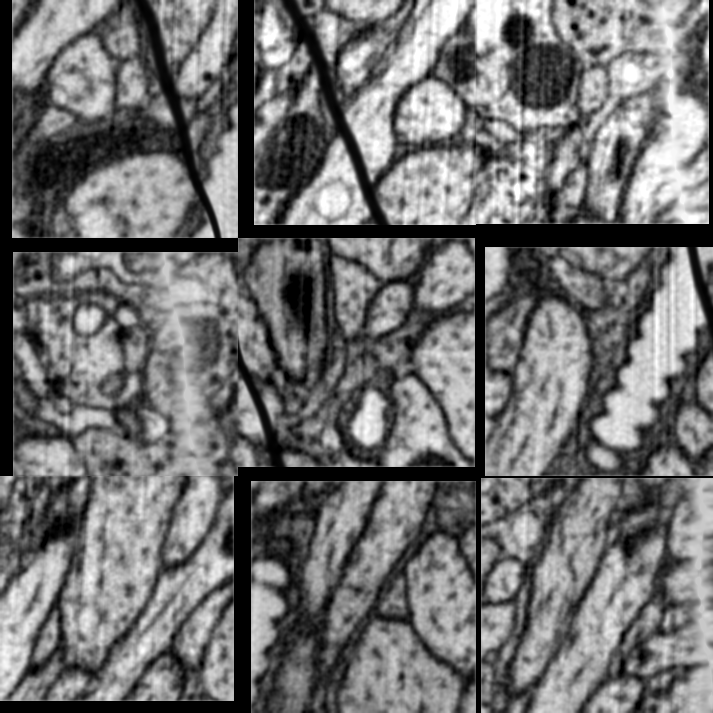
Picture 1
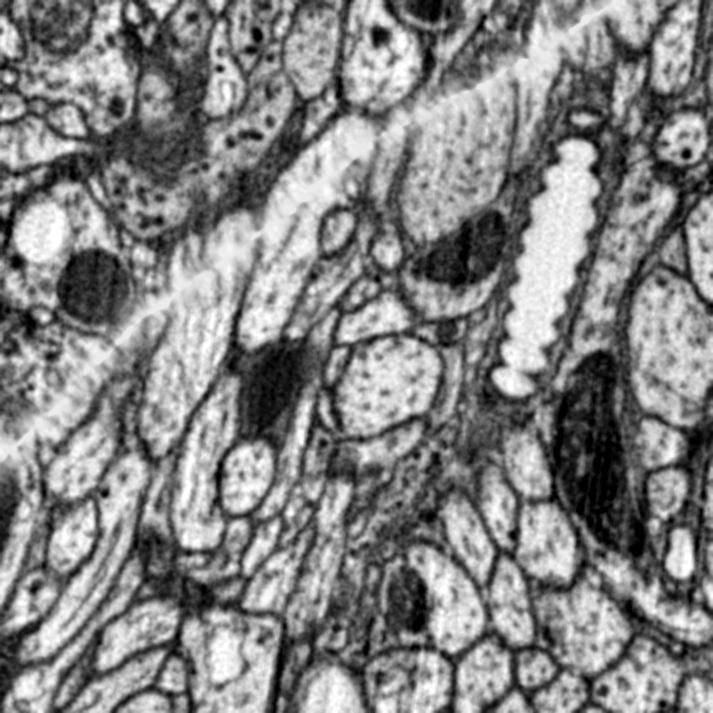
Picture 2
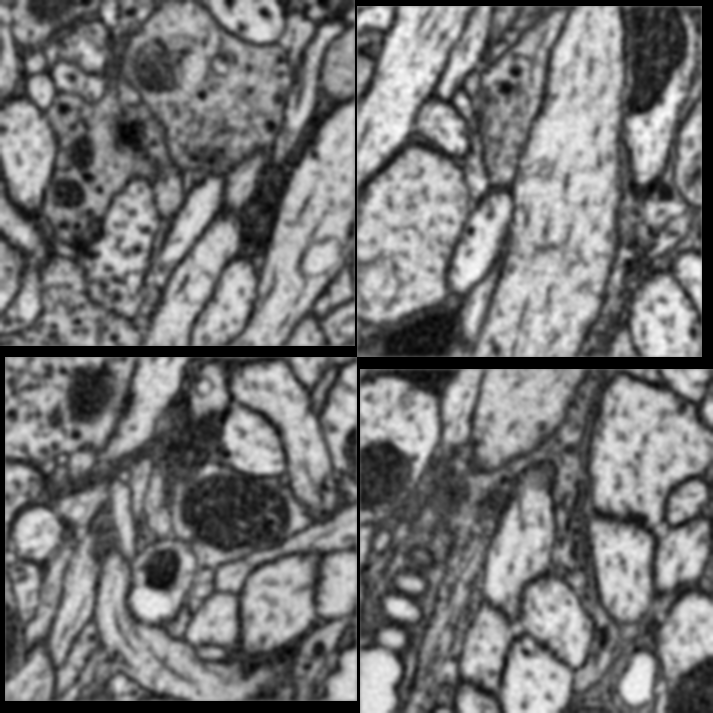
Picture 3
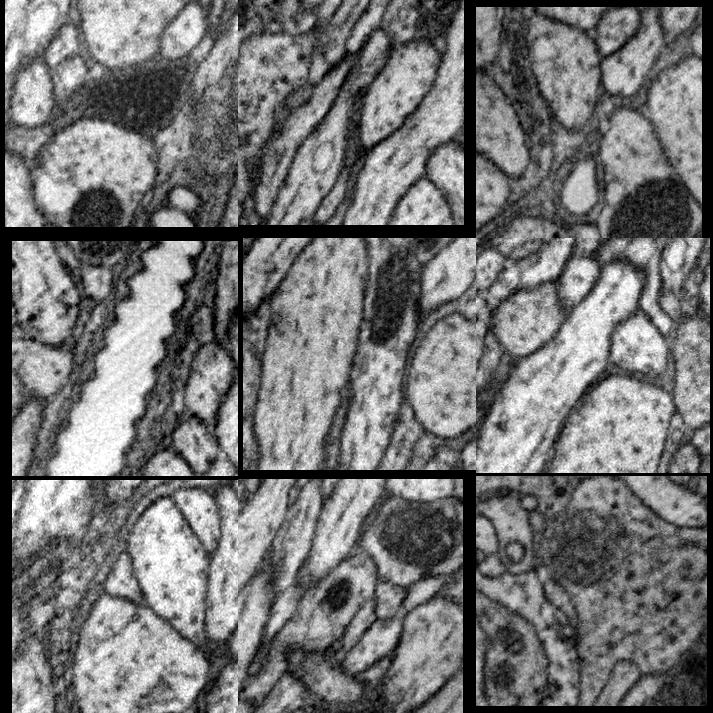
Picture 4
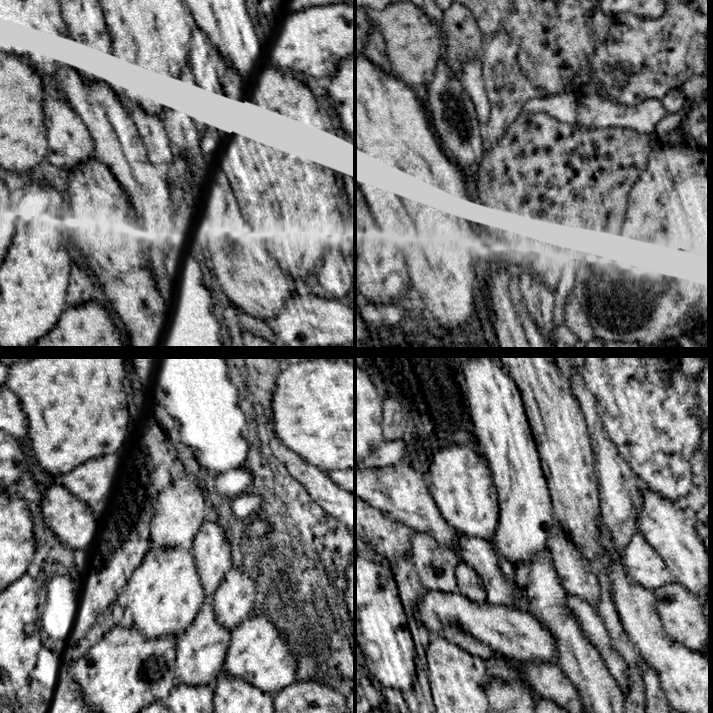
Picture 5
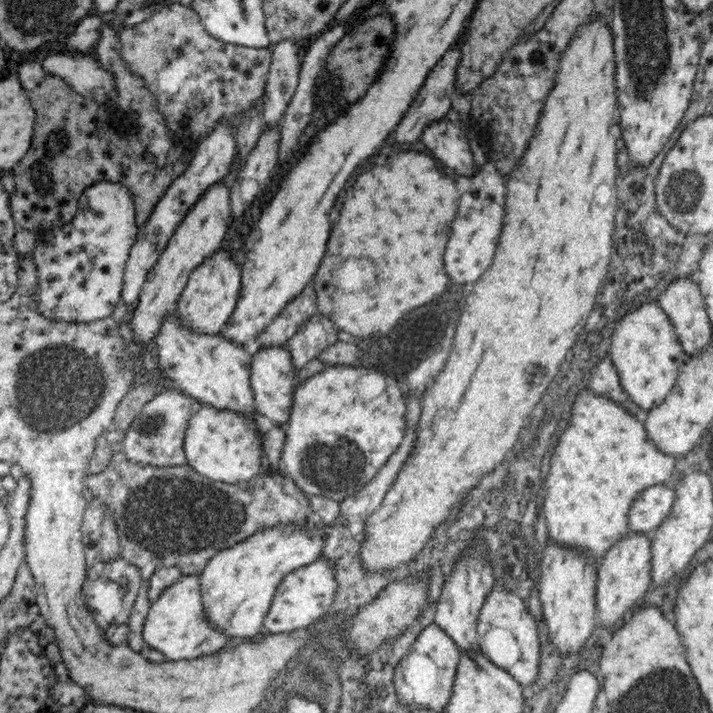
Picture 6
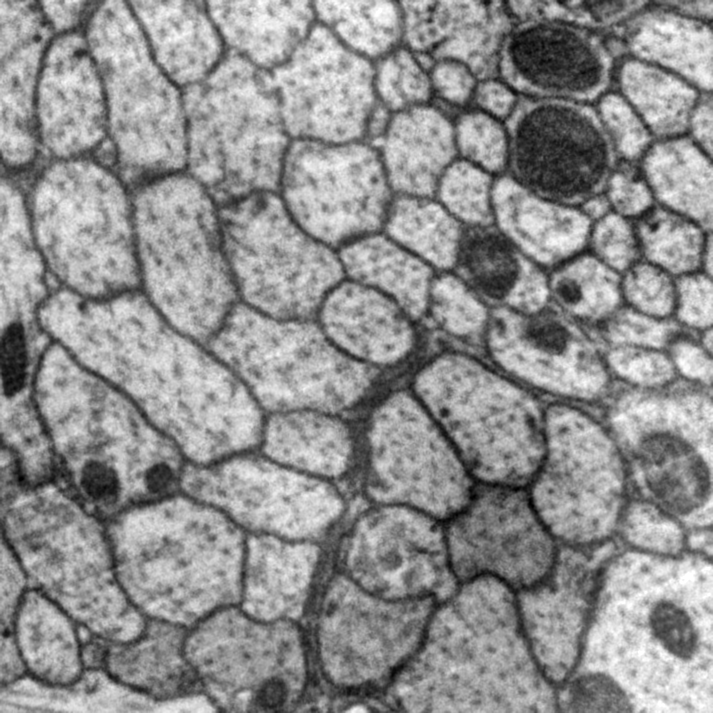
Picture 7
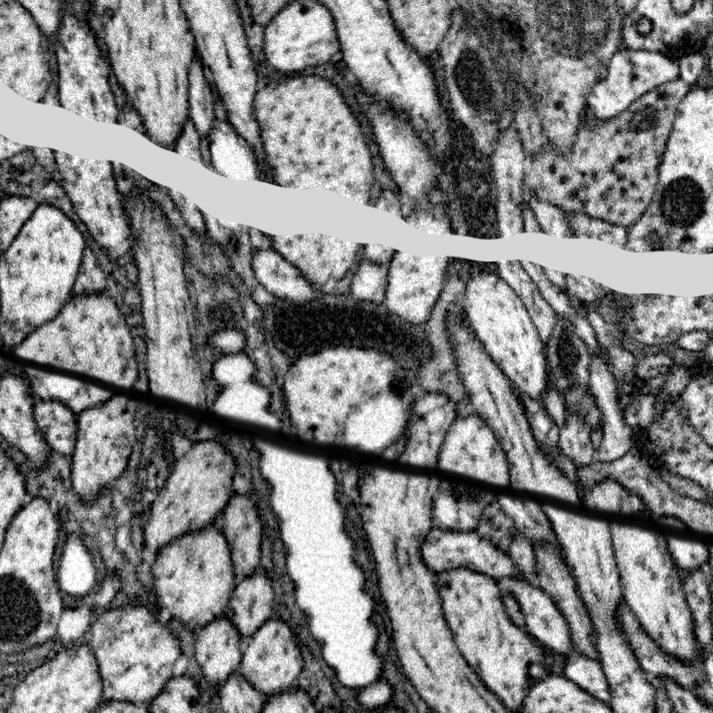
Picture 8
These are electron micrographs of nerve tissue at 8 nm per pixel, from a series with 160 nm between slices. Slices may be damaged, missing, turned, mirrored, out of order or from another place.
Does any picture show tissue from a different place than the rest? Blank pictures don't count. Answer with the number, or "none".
7

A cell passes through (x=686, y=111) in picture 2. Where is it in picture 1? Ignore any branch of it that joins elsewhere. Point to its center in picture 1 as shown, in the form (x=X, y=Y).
(x=191, y=642)

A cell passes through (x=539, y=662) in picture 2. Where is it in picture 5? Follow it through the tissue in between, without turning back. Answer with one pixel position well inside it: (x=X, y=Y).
(x=192, y=706)

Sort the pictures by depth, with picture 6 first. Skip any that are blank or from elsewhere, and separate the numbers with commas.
6, 3, 4, 8, 1, 5, 2

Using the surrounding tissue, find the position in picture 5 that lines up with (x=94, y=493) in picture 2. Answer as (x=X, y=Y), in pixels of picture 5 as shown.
(x=629, y=527)

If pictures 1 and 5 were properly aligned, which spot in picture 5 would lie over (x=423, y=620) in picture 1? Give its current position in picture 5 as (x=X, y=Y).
(x=53, y=320)

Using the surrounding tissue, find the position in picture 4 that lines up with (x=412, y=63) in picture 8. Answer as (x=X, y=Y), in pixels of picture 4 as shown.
(x=512, y=363)

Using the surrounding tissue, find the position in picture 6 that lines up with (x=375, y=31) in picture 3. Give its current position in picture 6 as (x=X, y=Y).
(x=372, y=27)

